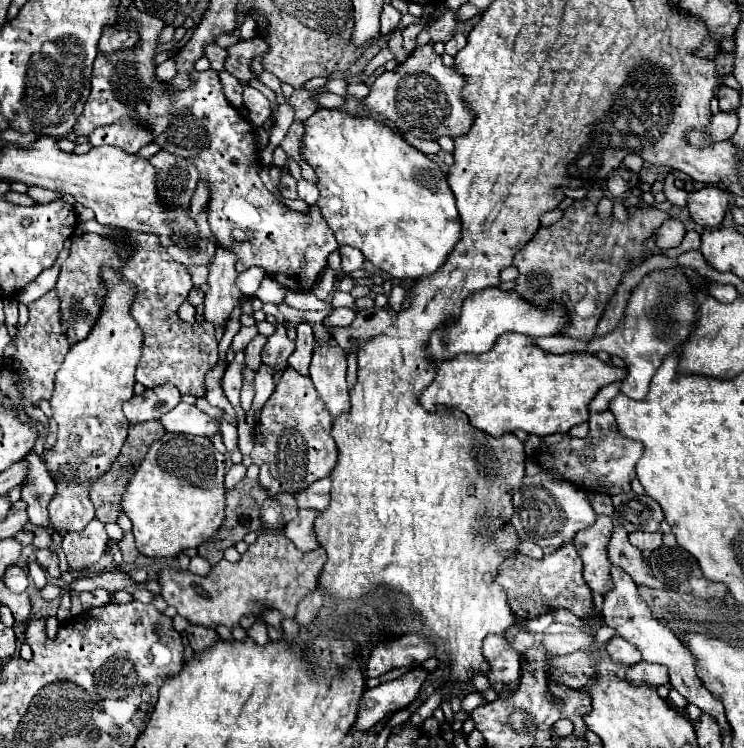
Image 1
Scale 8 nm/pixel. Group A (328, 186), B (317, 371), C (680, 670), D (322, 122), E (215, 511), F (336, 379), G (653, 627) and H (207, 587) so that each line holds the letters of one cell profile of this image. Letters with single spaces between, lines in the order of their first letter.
A D
B F
C G
E
H

